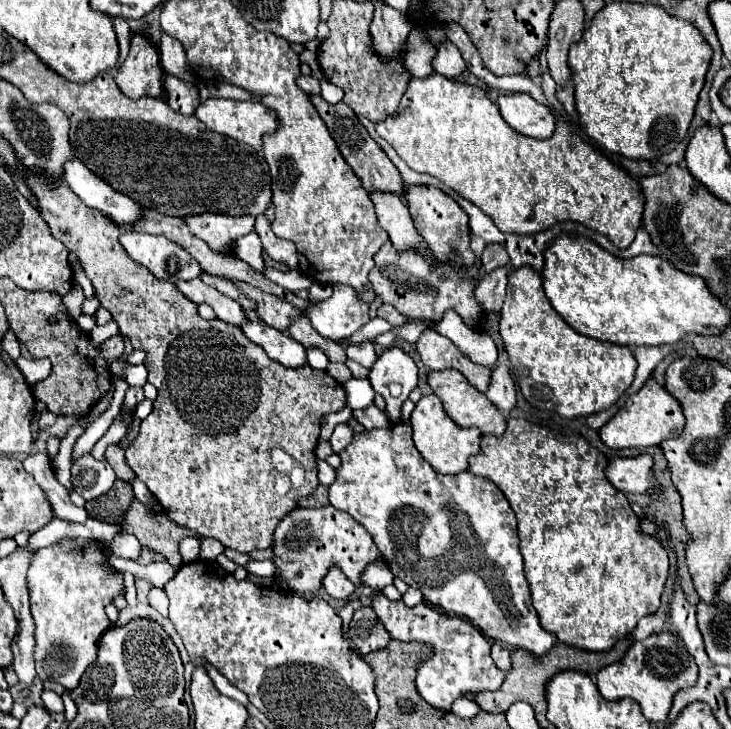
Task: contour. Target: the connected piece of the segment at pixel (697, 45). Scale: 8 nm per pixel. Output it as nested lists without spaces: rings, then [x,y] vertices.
[[[607,4],[593,16],[581,40],[571,44],[569,50],[569,66],[575,80],[575,106],[581,128],[605,150],[627,158],[651,160],[675,150],[687,136],[711,56],[711,46],[707,46],[703,34],[691,22],[675,18],[653,4]]]

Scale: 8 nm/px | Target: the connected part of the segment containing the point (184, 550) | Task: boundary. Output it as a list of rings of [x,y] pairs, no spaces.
[[[185,538],[179,546],[179,552],[183,556],[183,562],[193,562],[199,560],[199,540],[197,538]]]

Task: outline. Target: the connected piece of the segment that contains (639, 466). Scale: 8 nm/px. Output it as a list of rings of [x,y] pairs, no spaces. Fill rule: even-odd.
[[[649,454],[633,458],[611,458],[605,468],[607,480],[621,492],[631,494],[649,494],[653,488],[651,480],[653,458]]]

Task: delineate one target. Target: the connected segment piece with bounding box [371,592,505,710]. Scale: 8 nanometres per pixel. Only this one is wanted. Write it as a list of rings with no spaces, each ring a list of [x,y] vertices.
[[[381,592],[371,596],[371,608],[391,634],[397,640],[421,640],[429,642],[435,648],[435,656],[419,668],[417,672],[417,692],[421,698],[439,710],[451,710],[455,698],[465,694],[475,694],[481,690],[497,690],[505,674],[491,660],[489,640],[467,620],[457,616],[447,616],[437,608],[421,602],[415,608],[405,606],[401,600],[393,602]]]

